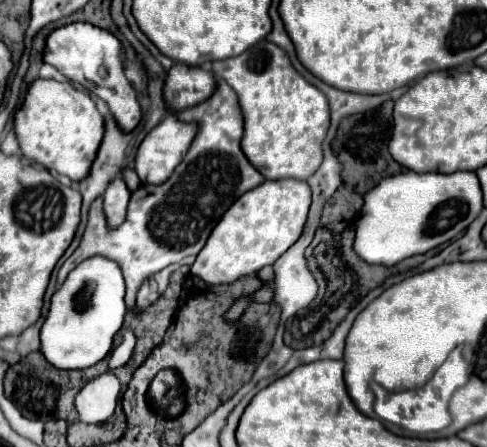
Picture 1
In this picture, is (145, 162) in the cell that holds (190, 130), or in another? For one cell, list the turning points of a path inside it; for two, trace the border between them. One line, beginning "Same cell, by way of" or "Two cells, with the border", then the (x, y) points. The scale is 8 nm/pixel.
Same cell, by way of (169, 141), (149, 149)

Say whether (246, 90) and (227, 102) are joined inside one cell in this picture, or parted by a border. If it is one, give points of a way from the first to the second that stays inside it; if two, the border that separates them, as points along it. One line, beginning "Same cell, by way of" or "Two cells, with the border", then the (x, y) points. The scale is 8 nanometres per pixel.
Two cells, with the border (215, 78), (219, 77), (225, 80), (237, 95), (244, 120), (244, 132), (240, 141), (240, 147), (245, 153), (247, 160), (262, 174)

